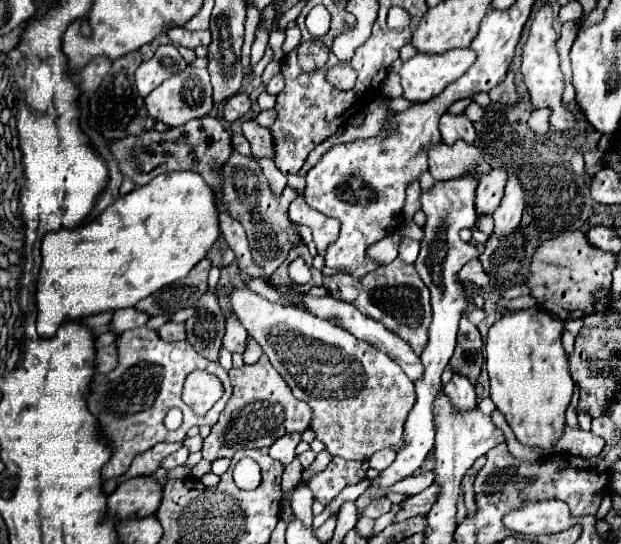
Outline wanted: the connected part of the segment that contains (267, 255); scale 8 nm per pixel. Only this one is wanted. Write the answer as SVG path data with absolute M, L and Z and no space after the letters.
M233 151L231 159L221 169L221 177L223 177L223 203L227 205L231 217L243 225L249 237L253 259L263 267L265 277L269 277L287 259L289 249L293 249L301 239L299 231L295 229L295 225L289 221L287 215L289 201L293 201L293 197L297 197L299 193L291 187L285 187L283 195L275 197L269 189L269 181L265 179L255 159L239 155L237 151Z

